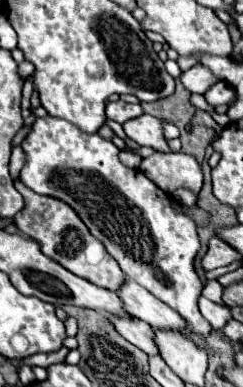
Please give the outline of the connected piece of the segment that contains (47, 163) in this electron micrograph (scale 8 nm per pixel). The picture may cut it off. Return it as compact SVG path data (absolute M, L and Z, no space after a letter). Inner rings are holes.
M51 115L35 119L33 129L25 137L21 147L27 153L27 161L21 169L21 179L25 181L25 185L41 195L57 197L69 203L77 213L81 213L81 219L85 221L89 231L105 245L107 253L119 263L121 271L129 279L137 281L157 299L175 309L183 319L187 319L193 331L201 331L201 335L207 337L211 333L211 325L201 317L197 307L197 301L203 291L203 279L195 269L195 257L199 253L197 225L173 207L175 199L163 189L159 189L151 179L147 179L143 171L125 167L117 157L119 149L111 141L103 139L97 133L83 133L65 119Z

